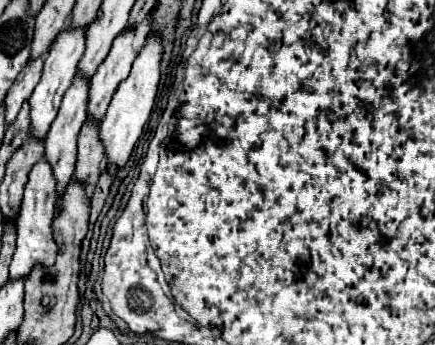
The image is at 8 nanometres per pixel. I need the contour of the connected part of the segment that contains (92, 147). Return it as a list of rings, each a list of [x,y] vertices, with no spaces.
[[[85,122],[83,130],[81,130],[81,134],[79,134],[79,144],[77,144],[79,156],[77,156],[75,178],[81,180],[81,182],[85,182],[89,190],[95,188],[97,178],[99,178],[99,172],[101,172],[101,164],[103,164],[103,160],[105,160],[105,152],[101,150],[101,138],[97,138],[97,134],[99,134],[99,130],[101,130],[99,124],[101,124],[101,122]]]

